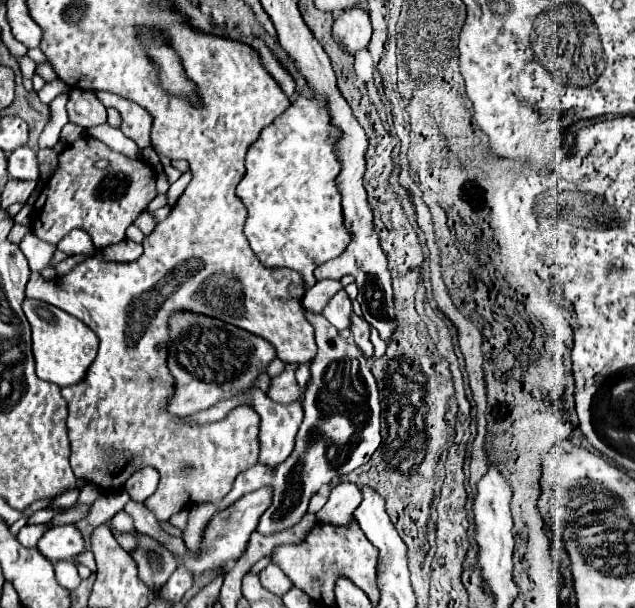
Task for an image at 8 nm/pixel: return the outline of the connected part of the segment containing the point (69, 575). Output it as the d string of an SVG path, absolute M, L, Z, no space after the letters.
M58 561L56 565L56 581L64 587L64 589L76 589L80 585L80 575L76 571L74 561Z

